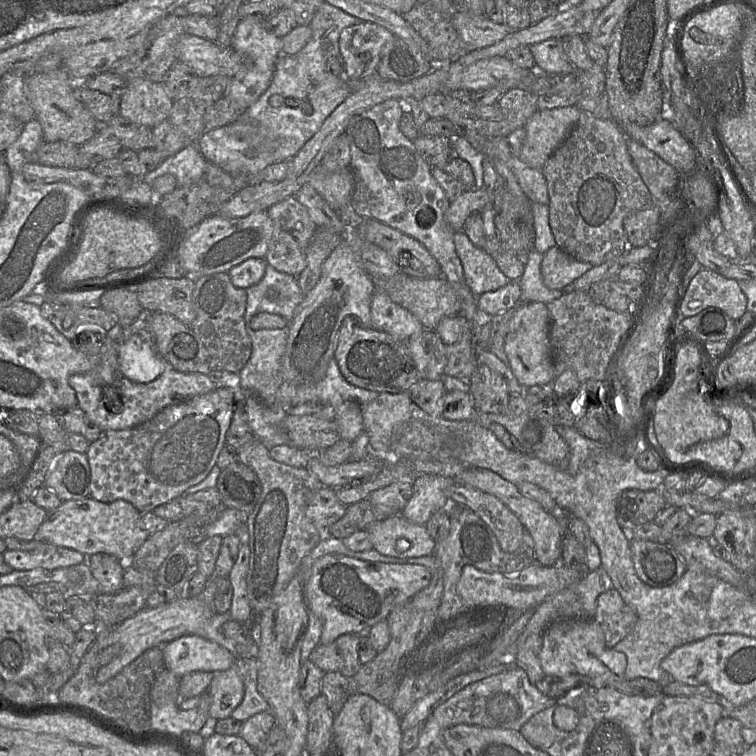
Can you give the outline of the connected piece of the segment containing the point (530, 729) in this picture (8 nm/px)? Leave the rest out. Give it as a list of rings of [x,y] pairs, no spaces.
[[[562,698],[555,704],[533,715],[520,729],[520,733],[534,747],[546,749],[554,741],[559,741],[559,728],[554,724],[553,716],[556,708],[562,705]]]

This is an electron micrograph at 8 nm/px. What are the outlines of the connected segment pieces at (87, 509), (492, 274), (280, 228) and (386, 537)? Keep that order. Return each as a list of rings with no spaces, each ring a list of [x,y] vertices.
[[[87,497],[62,501],[59,507],[48,511],[35,539],[77,550],[86,556],[106,553],[122,561],[128,561],[149,536],[150,534],[143,526],[142,513],[130,502],[115,500],[110,503],[103,503]]]
[[[463,231],[455,233],[454,244],[462,263],[465,283],[475,296],[495,291],[510,281],[500,271],[494,258],[476,247]]]
[[[295,196],[274,204],[267,212],[273,224],[273,233],[265,260],[276,270],[298,277],[306,266],[307,249],[317,226]]]
[[[395,514],[367,528],[373,549],[385,556],[414,558],[435,555],[436,543],[426,525],[415,524]]]

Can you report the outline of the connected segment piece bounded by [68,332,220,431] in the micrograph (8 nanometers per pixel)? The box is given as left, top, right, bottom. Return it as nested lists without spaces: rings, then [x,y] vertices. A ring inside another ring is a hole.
[[[131,332],[119,345],[112,344],[106,334],[99,364],[89,372],[71,375],[68,382],[76,393],[78,408],[103,431],[133,428],[169,405],[220,388],[207,374],[175,370],[155,348],[152,336],[149,339],[139,333],[137,337]]]

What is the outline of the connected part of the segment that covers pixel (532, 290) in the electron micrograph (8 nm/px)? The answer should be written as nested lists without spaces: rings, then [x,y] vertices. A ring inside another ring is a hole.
[[[535,249],[528,252],[528,262],[524,265],[524,272],[518,280],[522,303],[541,302],[548,304],[563,295],[562,290],[552,290],[543,284],[540,270],[542,259],[543,254]]]

